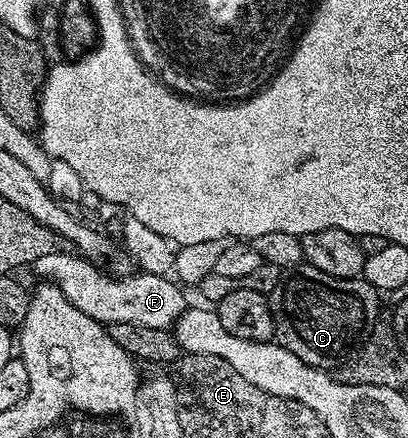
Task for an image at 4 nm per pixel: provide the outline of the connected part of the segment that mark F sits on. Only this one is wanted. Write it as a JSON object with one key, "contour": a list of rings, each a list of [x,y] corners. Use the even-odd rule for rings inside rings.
{"contour":[[[75,251],[41,255],[41,259],[37,259],[33,266],[33,272],[39,279],[59,288],[65,299],[77,307],[77,311],[85,311],[85,315],[102,321],[106,326],[112,323],[133,323],[141,327],[171,329],[189,307],[189,301],[182,293],[184,290],[170,276],[139,271],[136,277],[110,277],[99,269],[102,268],[96,262],[87,260]]]}

